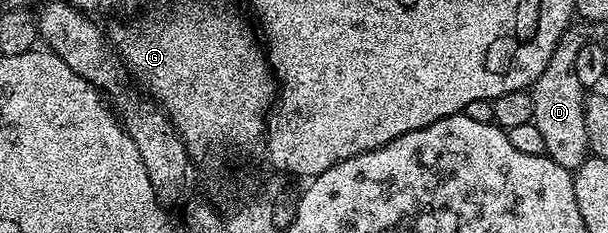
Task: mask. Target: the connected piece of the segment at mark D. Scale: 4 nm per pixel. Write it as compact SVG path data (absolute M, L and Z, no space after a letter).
M577 26L567 28L566 33L556 42L556 50L552 50L552 58L548 58L548 66L544 66L544 74L536 78L536 82L529 89L534 107L532 123L536 130L544 137L546 155L551 156L560 166L576 169L591 155L588 126L586 125L586 97L587 89L582 87L580 78L576 78L576 58L580 50L588 42Z

